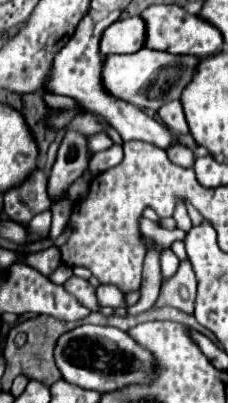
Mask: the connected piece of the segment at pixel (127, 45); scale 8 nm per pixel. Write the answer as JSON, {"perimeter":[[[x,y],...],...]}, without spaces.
{"perimeter":[[[129,16],[113,22],[101,38],[101,54],[131,54],[145,44],[145,20]]]}

